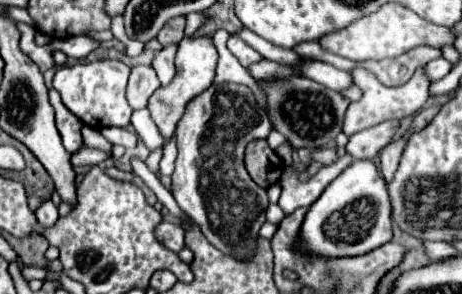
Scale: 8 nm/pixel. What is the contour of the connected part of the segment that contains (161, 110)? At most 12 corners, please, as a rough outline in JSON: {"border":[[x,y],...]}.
{"border":[[211,35],[185,37],[177,73],[149,97],[165,139],[175,133],[189,99],[215,77]]}

